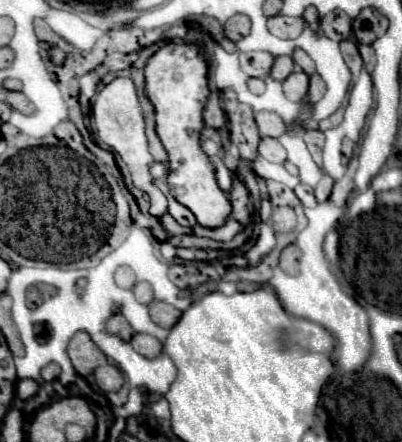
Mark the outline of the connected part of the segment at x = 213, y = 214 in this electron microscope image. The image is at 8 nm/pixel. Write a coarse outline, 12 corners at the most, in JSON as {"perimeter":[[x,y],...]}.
{"perimeter":[[164,45],[144,67],[168,187],[198,225],[232,213],[200,149],[208,63]]}

